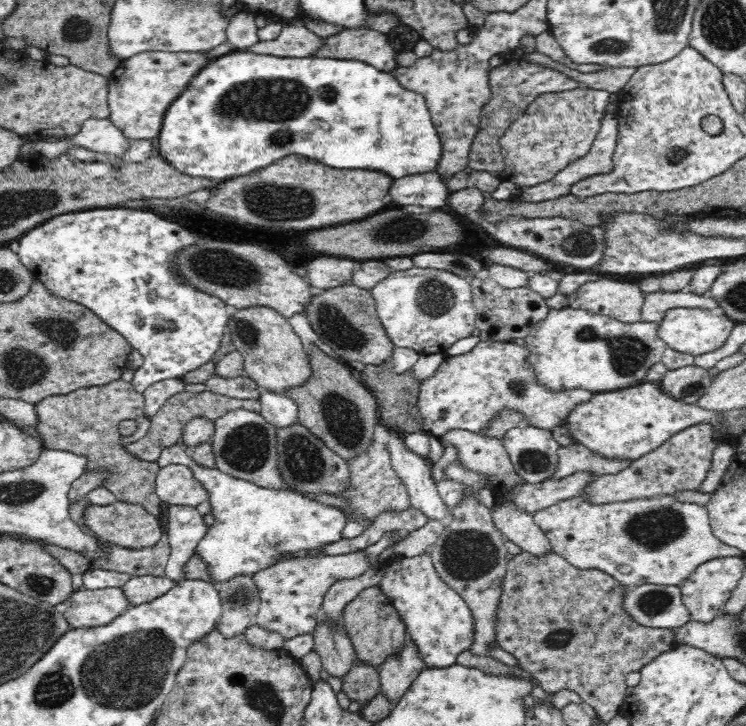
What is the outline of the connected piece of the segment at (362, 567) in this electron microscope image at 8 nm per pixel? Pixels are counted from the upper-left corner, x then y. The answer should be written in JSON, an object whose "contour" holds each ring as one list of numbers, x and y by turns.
{"contour":[[358,550,306,560,286,560,272,568,260,570,252,578,260,597,255,624,268,632,279,634,285,641,312,633,320,622,324,596,342,580,362,578,368,568,363,550]]}

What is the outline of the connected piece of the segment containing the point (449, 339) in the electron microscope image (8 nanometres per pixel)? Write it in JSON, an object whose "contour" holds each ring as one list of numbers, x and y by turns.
{"contour":[[416,266,410,270,393,270,369,291,375,298,382,327,395,348,414,350,418,355,445,354,454,343,477,333,477,310,472,300,470,282,453,272]]}

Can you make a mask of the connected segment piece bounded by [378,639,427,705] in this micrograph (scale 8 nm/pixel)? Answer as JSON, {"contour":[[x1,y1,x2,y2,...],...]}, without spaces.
{"contour":[[412,640,406,642,400,656,390,656,382,666,378,668,380,688,390,704,400,702,400,698,412,686,414,680,427,666,418,656,417,648]]}

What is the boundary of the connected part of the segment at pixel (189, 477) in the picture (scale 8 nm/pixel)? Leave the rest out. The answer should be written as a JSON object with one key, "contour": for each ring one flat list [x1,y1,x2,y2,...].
{"contour":[[182,464,161,468,155,478,156,494,166,505,196,506,207,499,206,489]]}

